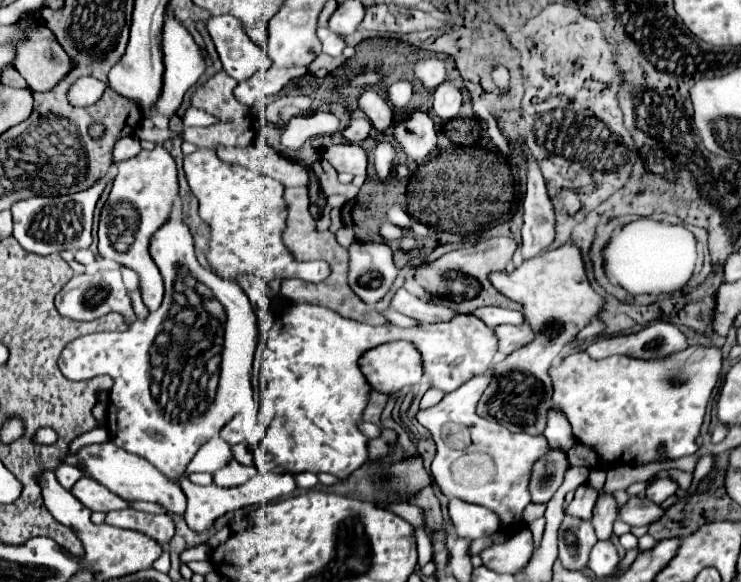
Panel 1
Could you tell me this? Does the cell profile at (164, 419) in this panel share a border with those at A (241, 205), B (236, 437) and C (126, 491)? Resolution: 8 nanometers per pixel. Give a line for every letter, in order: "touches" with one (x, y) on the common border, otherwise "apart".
A: touches (220, 276)
B: touches (225, 424)
C: touches (143, 458)

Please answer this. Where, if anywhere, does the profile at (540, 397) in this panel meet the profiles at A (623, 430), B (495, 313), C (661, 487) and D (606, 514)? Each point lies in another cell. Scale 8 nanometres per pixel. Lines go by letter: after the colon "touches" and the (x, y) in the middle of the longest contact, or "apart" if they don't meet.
A: touches (552, 383)
B: touches (523, 315)
C: apart
D: apart

